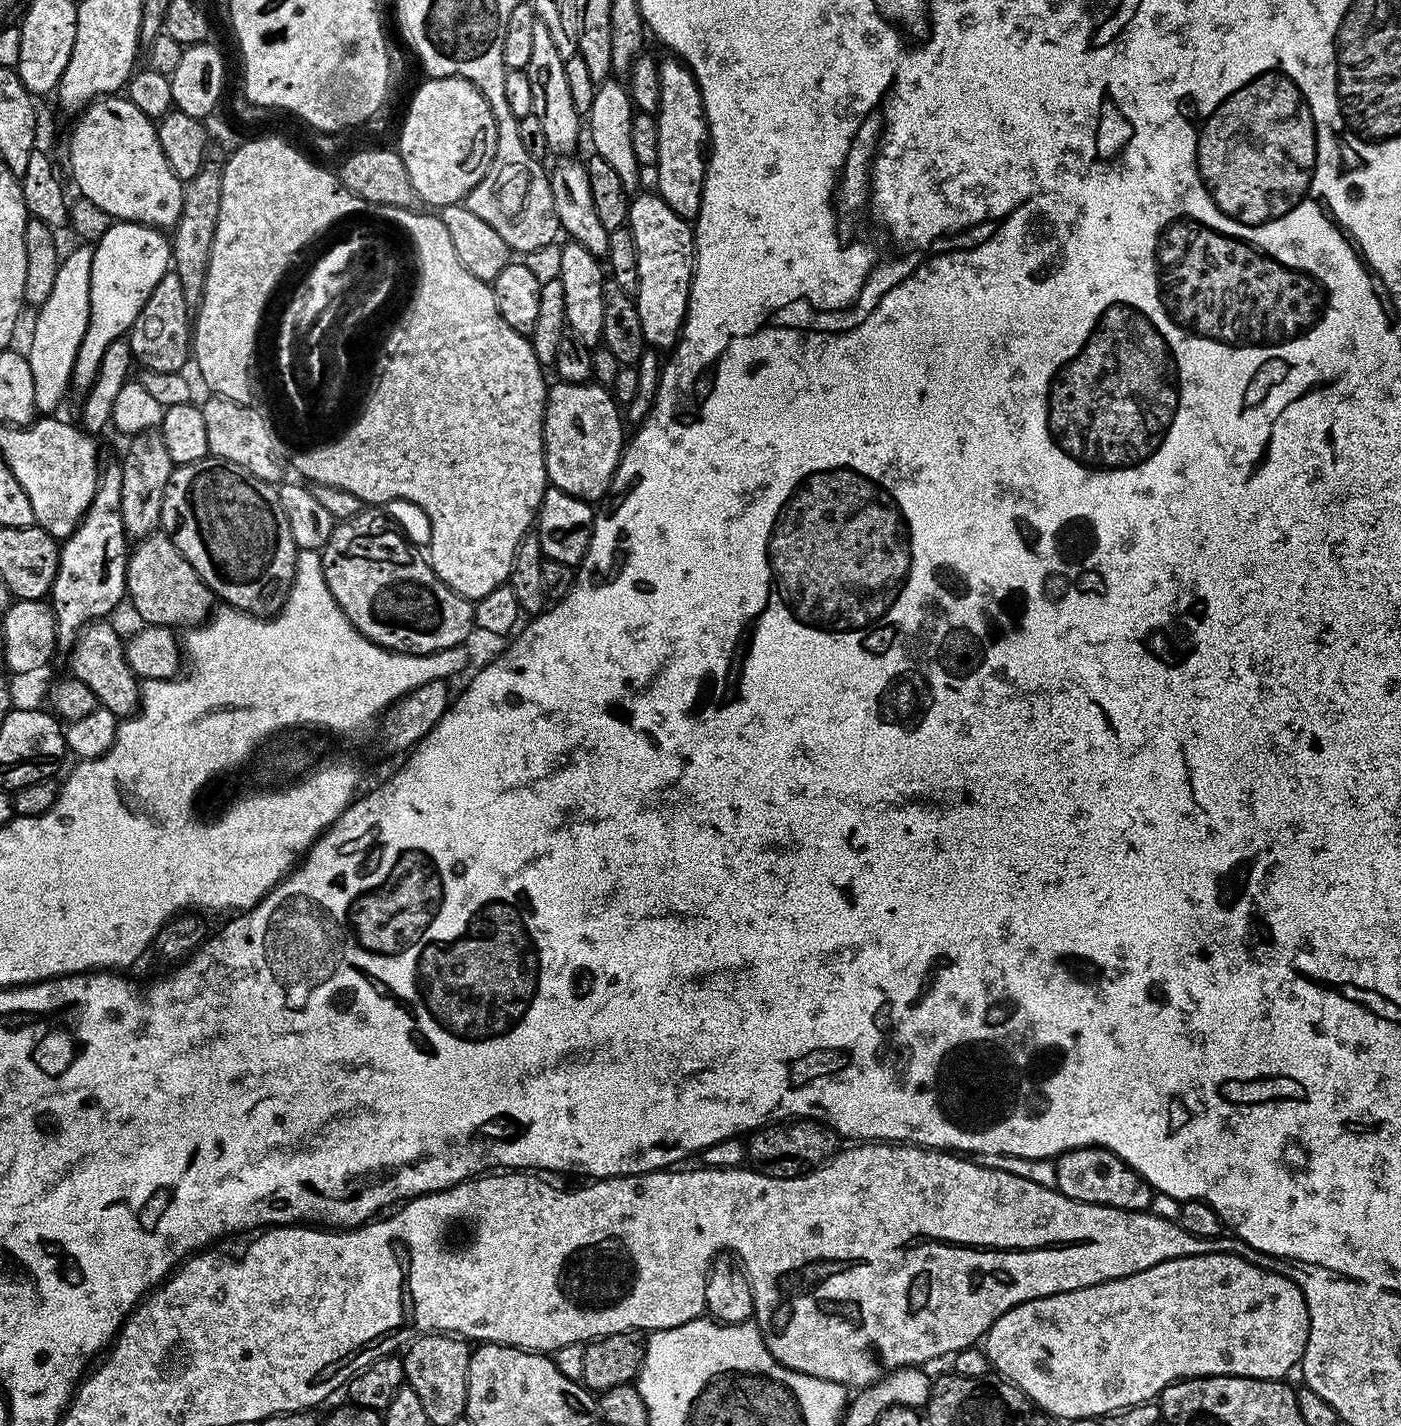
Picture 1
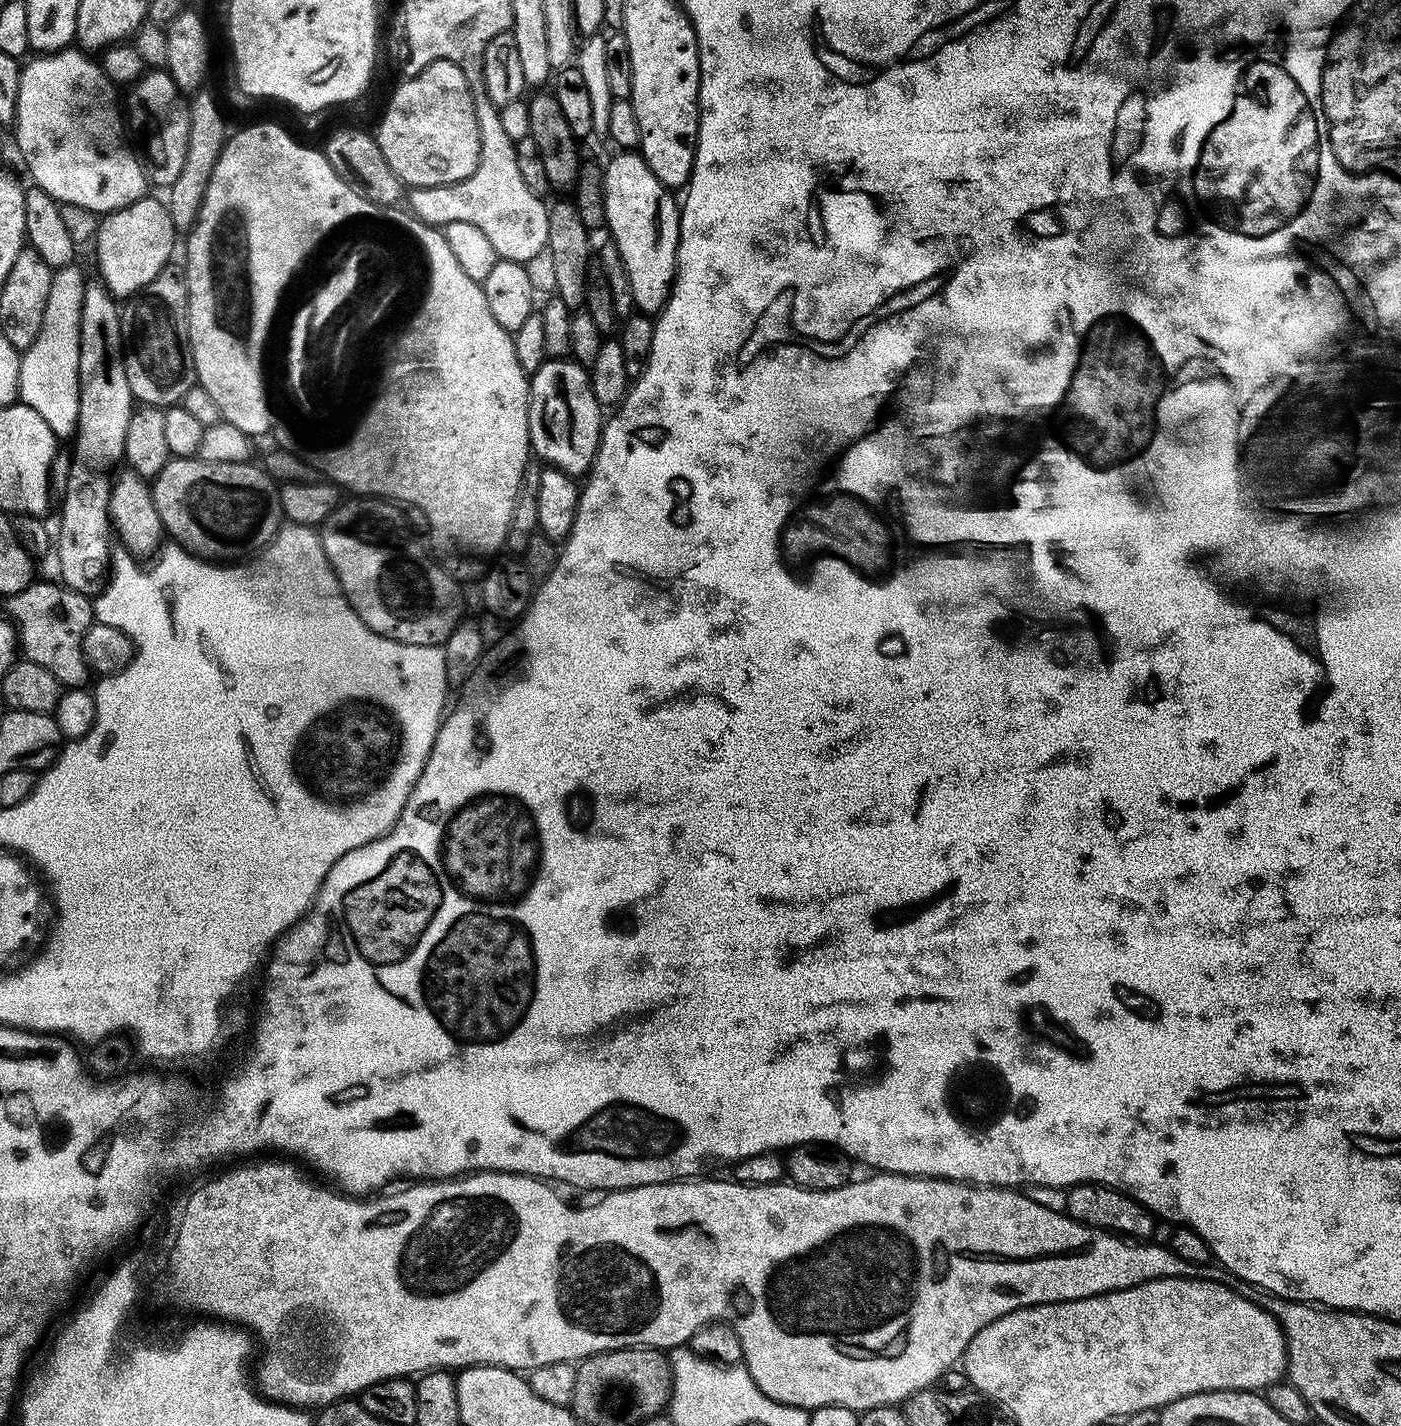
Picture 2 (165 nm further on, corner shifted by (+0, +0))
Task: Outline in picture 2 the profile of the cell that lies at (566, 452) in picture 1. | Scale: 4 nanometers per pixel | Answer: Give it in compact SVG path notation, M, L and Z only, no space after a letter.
M549 358L545 360L544 365L542 365L537 372L531 373L530 387L528 390L528 442L531 451L535 453L535 455L537 452L537 454L541 456L539 459L543 461L545 465L561 468L563 472L567 472L570 476L575 476L577 478L583 477L585 473L591 469L592 463L596 460L596 451L600 448L600 433L602 431L602 416L600 420L600 412L602 412L602 406L594 398L592 377L589 369L585 367L585 365L578 364L571 358Z

